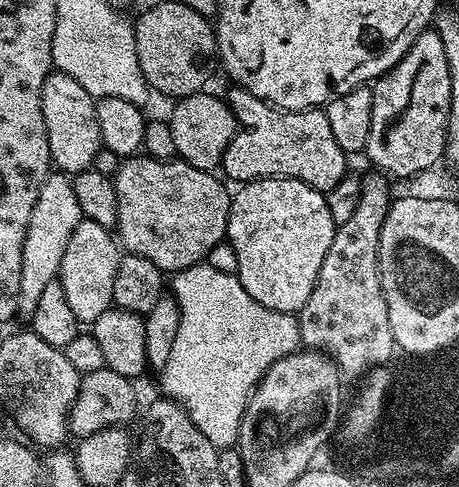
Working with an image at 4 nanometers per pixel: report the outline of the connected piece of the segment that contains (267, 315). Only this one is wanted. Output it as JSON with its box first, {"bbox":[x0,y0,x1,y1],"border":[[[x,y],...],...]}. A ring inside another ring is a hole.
{"bbox":[160,262,299,450],"border":[[[210,262],[194,264],[190,268],[175,272],[172,280],[174,280],[172,295],[180,310],[180,330],[176,330],[176,342],[172,342],[172,351],[168,354],[168,362],[160,370],[162,388],[166,391],[163,393],[167,397],[177,400],[182,405],[182,408],[188,414],[188,418],[192,418],[192,422],[196,422],[196,430],[200,430],[200,434],[204,434],[204,438],[208,438],[208,442],[212,442],[215,448],[219,450],[225,450],[225,448],[233,449],[238,442],[238,427],[242,421],[246,403],[250,401],[250,394],[258,385],[258,381],[270,369],[272,362],[276,362],[285,356],[291,356],[292,353],[299,351],[298,317],[289,312],[277,312],[276,310],[268,310],[268,306],[260,306],[260,302],[256,302],[256,298],[252,298],[252,294],[248,294],[248,290],[244,290],[244,286],[233,271],[221,272],[220,269],[213,268]]]}

